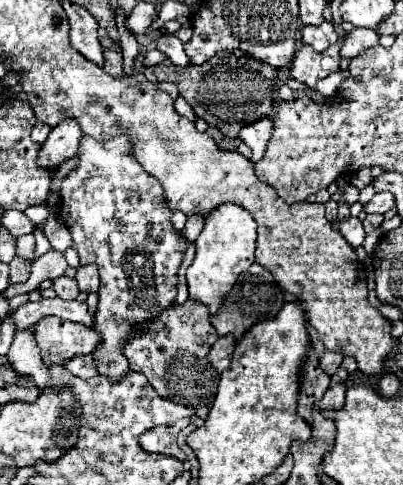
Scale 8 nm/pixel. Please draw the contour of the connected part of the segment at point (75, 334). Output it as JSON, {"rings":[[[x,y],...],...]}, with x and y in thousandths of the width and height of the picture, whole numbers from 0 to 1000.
{"rings":[[[109,652],[94,664],[84,693],[119,759],[134,751],[159,751],[179,734],[223,730],[248,705],[248,693],[228,676],[149,660],[139,652]]]}

